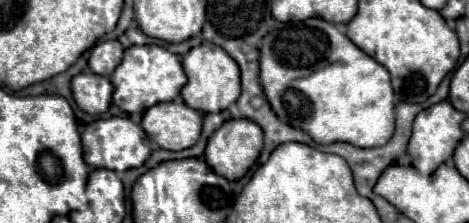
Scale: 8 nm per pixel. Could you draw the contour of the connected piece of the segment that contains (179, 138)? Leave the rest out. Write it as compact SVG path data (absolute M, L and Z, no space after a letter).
M181 102L155 104L141 122L149 138L165 150L191 148L201 136L201 124L203 114Z

